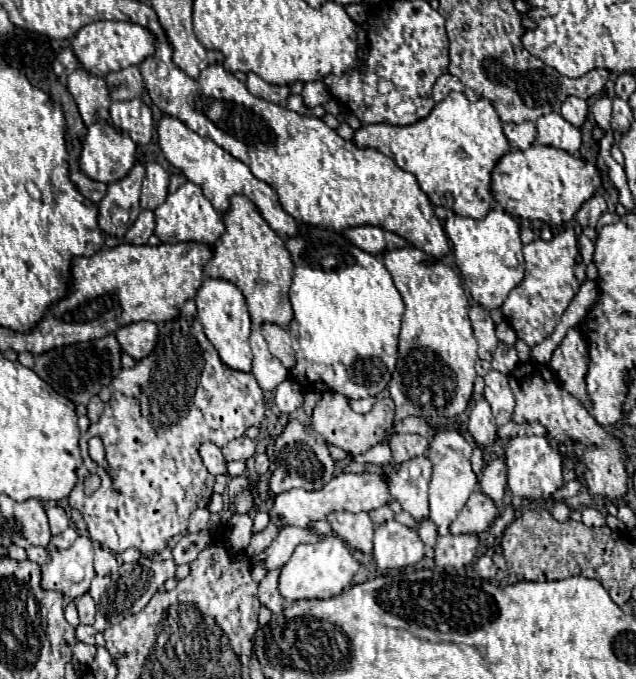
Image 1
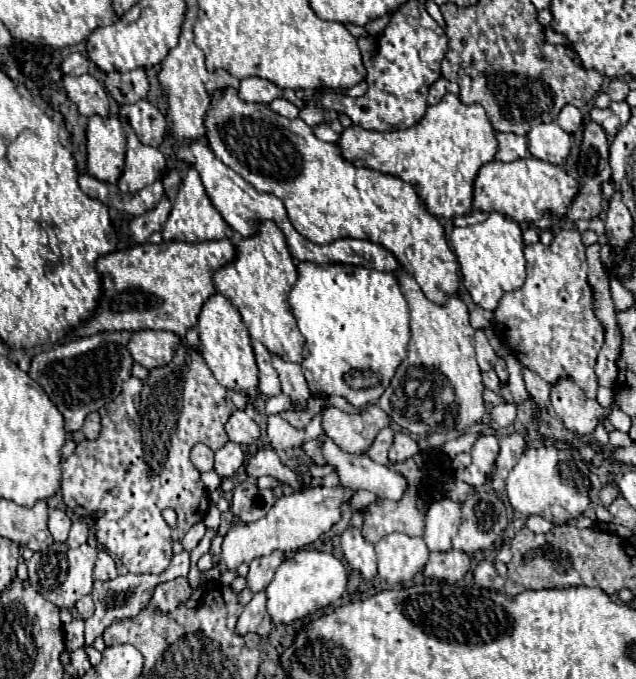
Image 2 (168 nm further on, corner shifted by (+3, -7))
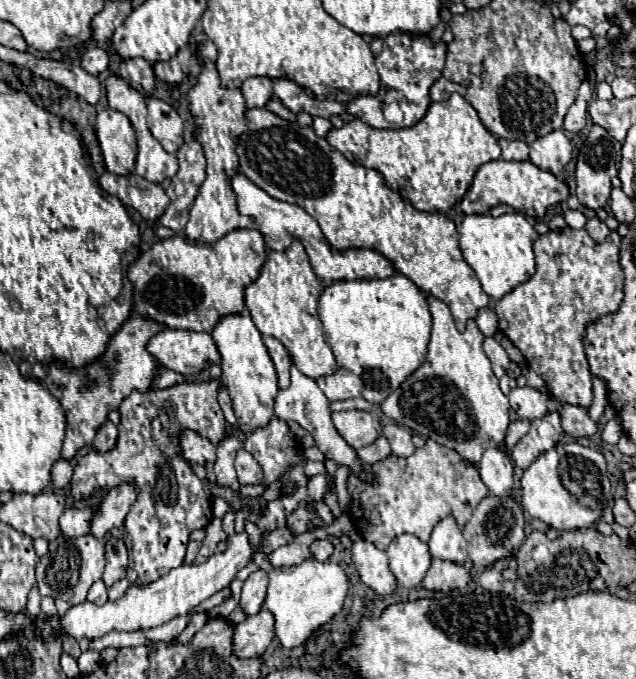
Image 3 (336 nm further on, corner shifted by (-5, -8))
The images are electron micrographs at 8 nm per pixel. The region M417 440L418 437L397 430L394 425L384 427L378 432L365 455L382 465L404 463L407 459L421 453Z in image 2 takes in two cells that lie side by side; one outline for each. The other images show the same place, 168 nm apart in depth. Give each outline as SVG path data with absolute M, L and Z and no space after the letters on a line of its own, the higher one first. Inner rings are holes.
M394 425L381 429L365 455L370 457L370 459L376 463L382 465L389 464L389 451L394 443L394 435L396 431L397 429Z
M397 430L394 443L389 451L390 463L404 463L407 459L421 453L417 443L418 437L411 436L409 432Z

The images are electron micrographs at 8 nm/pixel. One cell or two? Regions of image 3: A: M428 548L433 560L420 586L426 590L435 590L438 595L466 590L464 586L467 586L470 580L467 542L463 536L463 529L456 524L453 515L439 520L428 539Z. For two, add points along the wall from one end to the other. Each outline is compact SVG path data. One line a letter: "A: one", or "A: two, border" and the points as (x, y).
A: two, border (433, 559), (445, 559), (467, 566)

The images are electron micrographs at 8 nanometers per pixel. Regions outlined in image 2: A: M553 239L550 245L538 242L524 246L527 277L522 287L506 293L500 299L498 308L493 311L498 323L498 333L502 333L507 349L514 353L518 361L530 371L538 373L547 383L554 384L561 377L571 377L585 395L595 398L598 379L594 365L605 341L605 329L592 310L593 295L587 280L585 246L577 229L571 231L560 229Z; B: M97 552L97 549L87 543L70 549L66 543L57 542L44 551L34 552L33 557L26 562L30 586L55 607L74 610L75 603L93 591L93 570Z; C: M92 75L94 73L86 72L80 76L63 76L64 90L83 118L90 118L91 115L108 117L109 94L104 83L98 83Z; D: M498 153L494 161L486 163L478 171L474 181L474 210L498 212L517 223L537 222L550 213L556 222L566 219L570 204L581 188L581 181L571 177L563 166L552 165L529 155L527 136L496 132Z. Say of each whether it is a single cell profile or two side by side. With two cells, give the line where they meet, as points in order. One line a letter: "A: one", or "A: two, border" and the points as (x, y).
A: one
B: one
C: one
D: two, border (528, 155), (511, 161), (495, 160)

